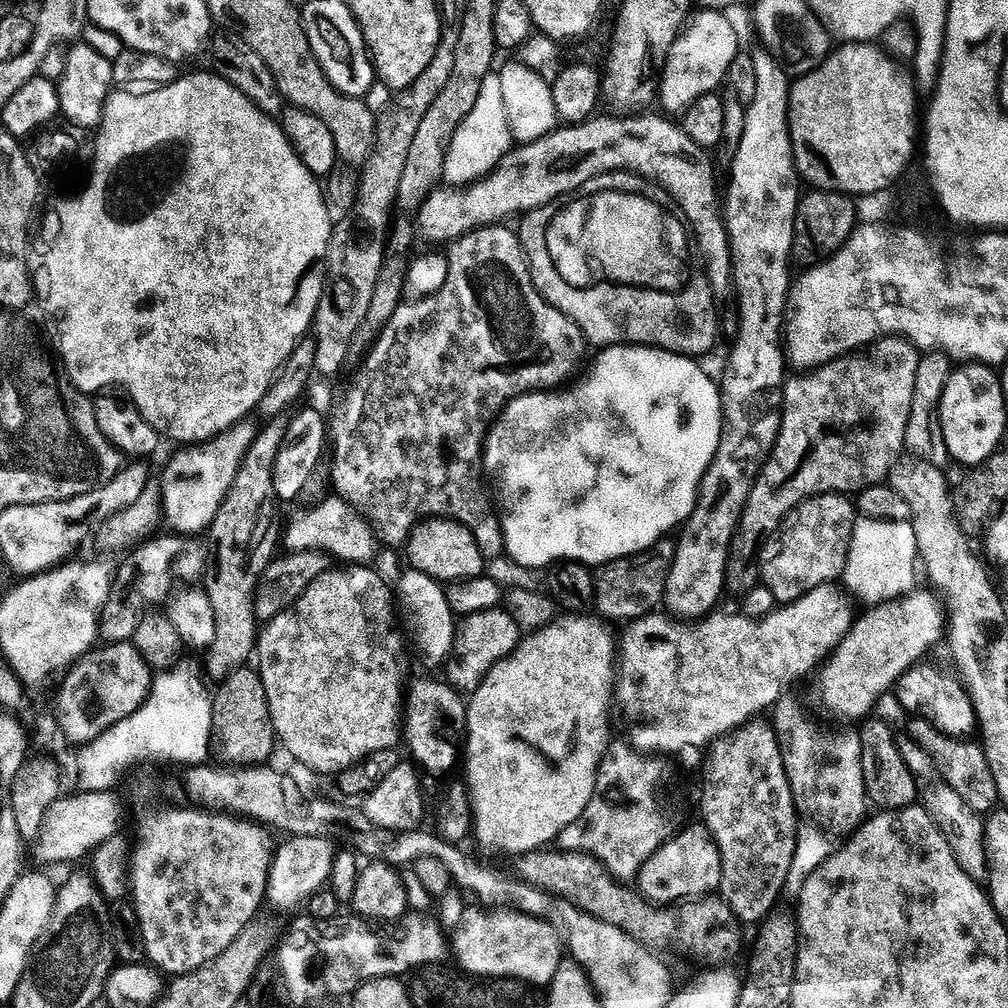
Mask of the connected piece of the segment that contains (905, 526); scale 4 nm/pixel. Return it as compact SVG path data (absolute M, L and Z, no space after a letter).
M860 518L857 519L856 529L852 531L852 545L848 551L848 561L842 573L843 587L857 601L865 600L865 605L875 606L885 604L887 600L898 600L907 596L917 587L916 566L918 567L919 546L915 541L911 523L904 518Z

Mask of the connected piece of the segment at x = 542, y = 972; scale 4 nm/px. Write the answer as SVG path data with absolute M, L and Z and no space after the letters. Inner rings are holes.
M486 910L490 912L472 912L470 913L459 926L453 940L450 944L450 948L452 954L456 956L459 964L457 964L465 973L473 974L473 975L483 975L483 976L495 976L497 979L515 979L515 980L523 980L524 983L539 988L538 986L542 986L542 988L549 987L550 983L552 983L553 978L556 976L556 972L559 969L559 966L564 961L564 945L562 937L559 932L551 923L549 923L546 919L537 918L535 915L530 915L525 912L519 910Z

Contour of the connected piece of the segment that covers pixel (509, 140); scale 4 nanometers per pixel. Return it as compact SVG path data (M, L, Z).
M490 71L487 74L478 102L472 112L467 115L447 149L446 172L452 176L468 176L474 178L488 174L507 155L514 146L514 137L502 94L502 82L499 73Z

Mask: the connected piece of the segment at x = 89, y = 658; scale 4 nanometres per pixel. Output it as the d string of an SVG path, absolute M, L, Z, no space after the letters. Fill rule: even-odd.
M105 643L81 657L68 676L60 692L54 717L73 746L88 746L104 731L134 714L147 702L152 690L154 669L142 658L135 643Z

